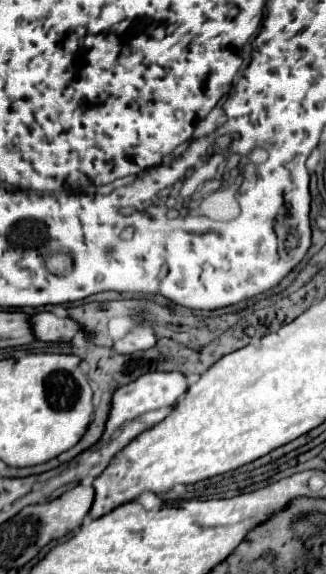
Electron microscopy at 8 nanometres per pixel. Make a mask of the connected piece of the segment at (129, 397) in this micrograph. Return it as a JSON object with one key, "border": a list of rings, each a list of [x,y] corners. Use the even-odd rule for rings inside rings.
{"border":[[[145,373],[141,375],[139,379],[131,381],[129,385],[123,385],[119,387],[113,397],[111,397],[111,409],[109,409],[109,417],[107,417],[107,423],[105,423],[105,431],[103,431],[103,437],[101,437],[101,443],[111,439],[113,431],[125,423],[125,421],[133,421],[137,419],[139,415],[147,413],[147,411],[153,411],[153,409],[161,409],[161,407],[171,407],[175,405],[183,393],[187,391],[187,383],[185,383],[185,377],[181,373]]]}

